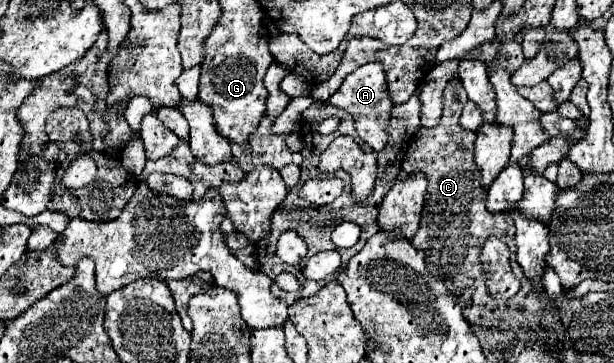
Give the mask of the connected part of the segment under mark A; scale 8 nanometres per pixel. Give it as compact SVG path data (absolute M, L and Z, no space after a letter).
M366 63L362 67L358 67L356 71L352 71L342 87L328 99L330 105L342 107L346 111L352 113L354 121L356 121L356 131L358 135L376 151L384 151L386 143L388 143L388 125L390 125L390 113L394 109L394 101L390 97L390 89L386 87L386 71L382 67L382 63Z

